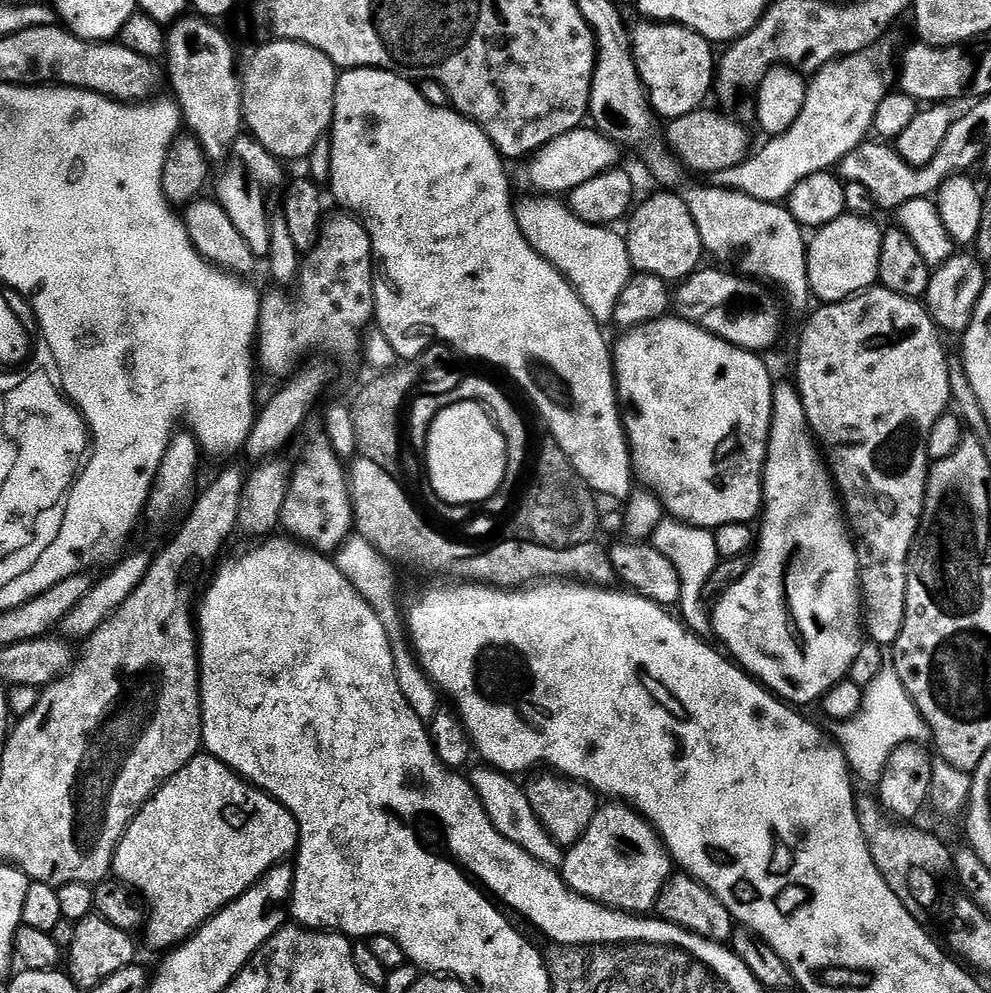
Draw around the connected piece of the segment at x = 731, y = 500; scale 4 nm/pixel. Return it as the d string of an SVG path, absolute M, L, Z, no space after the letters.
M669 314L663 320L649 324L640 324L629 328L617 344L614 344L614 371L616 374L616 395L621 405L626 406L622 412L624 431L628 437L628 447L632 454L634 476L640 480L645 489L655 492L665 513L669 517L693 524L699 528L715 530L728 523L751 525L761 515L764 507L764 462L768 453L768 435L772 425L772 389L774 379L768 373L761 357L755 352L747 352L714 334L691 320L682 320Z

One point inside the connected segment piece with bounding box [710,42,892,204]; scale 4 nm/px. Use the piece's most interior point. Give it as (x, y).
(843, 96)

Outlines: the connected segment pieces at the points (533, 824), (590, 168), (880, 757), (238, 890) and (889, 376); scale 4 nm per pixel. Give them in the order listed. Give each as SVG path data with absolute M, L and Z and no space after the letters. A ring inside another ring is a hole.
M479 766L470 775L470 783L473 790L478 794L478 798L482 802L482 806L486 810L486 814L490 818L490 822L494 822L494 826L506 838L510 838L510 842L514 842L518 846L522 846L522 850L526 850L536 860L541 860L543 864L548 865L549 868L559 869L564 862L565 849L555 838L548 833L542 826L542 822L534 814L534 810L530 806L530 802L526 798L523 787L518 783L515 784L515 779L510 778L509 773L500 772L497 768L491 766Z
M581 126L554 138L531 157L528 180L542 194L570 194L582 182L590 182L603 172L611 172L620 160L621 145L596 131L592 126ZM564 192L564 193L560 193Z
M885 666L878 678L874 678L874 682L864 689L862 706L854 718L839 721L835 728L834 739L844 751L853 777L872 786L879 785L882 770L886 770L886 762L899 744L924 742L930 736L928 723L920 717L920 711L914 706L906 686L902 686L898 670L891 666Z
M198 754L186 767L178 770L178 774L174 774L169 780L165 780L164 785L156 789L156 793L153 794L151 800L133 818L132 824L124 831L124 837L116 848L116 857L112 859L112 872L115 879L127 884L129 888L136 889L146 901L146 929L148 928L149 946L168 950L187 940L193 932L197 932L216 913L233 904L247 888L253 888L271 868L287 861L297 851L299 842L300 828L296 825L296 820L292 817L291 812L283 804L277 802L273 796L269 796L267 792L256 787L255 784L248 783L240 773L227 768L218 758L207 754Z
M873 286L859 296L852 296L837 304L825 304L817 307L817 312L808 320L804 333L800 336L800 349L796 352L796 377L794 383L800 391L802 406L806 410L808 424L812 434L816 437L826 463L831 471L833 481L838 489L846 519L858 541L858 555L860 558L860 594L862 597L862 628L867 639L873 644L891 646L902 634L902 626L906 618L906 586L908 585L908 555L912 543L916 540L916 532L920 528L920 519L924 513L924 495L928 485L928 439L930 430L934 430L934 422L942 418L949 411L952 391L950 390L950 374L948 366L950 357L944 353L942 333L936 327L927 307L919 299L904 297L902 294L892 293L890 289Z

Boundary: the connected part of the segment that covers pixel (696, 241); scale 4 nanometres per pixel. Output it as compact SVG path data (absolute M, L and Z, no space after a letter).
M672 190L656 191L660 192L635 205L627 221L628 257L636 272L654 274L669 282L683 282L693 275L692 271L699 266L700 259L705 259L702 238L698 234L698 226L694 226L694 218L690 218L683 195Z

